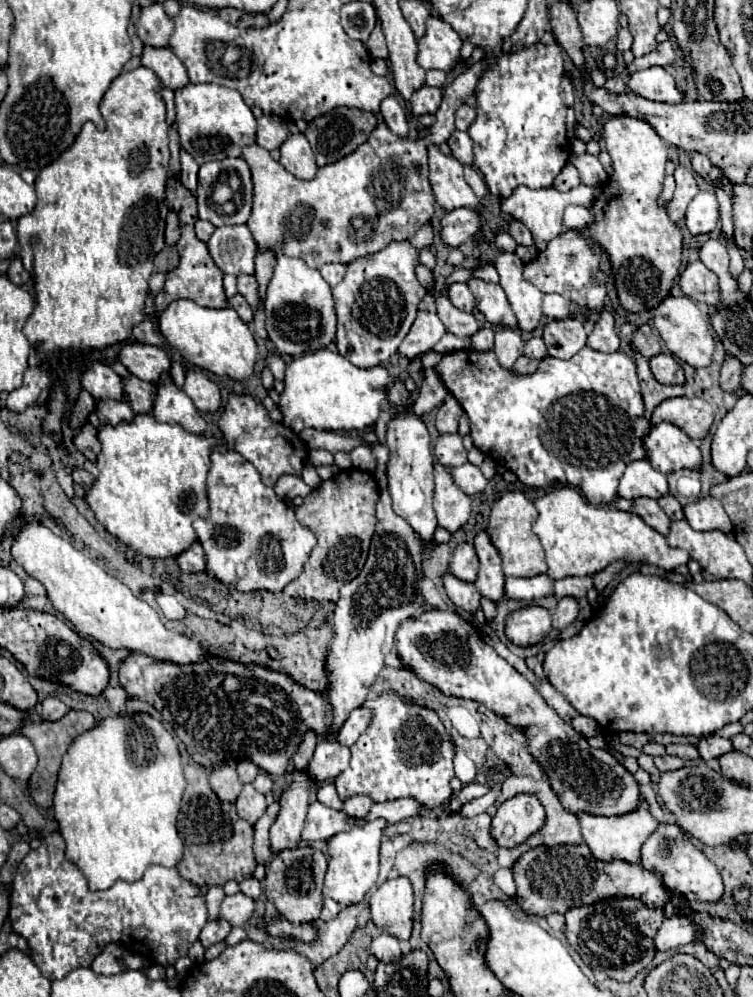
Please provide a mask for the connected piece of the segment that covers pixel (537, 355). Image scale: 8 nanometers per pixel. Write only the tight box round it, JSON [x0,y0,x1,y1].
[525,337,547,361]

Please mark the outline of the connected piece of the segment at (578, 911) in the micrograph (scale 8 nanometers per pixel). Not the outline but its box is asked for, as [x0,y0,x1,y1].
[565,899,663,981]

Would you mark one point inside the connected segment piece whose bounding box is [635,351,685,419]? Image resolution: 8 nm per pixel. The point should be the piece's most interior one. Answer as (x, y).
(653, 392)

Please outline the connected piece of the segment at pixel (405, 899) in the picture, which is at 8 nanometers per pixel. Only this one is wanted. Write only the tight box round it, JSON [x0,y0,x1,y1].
[369,877,413,941]

